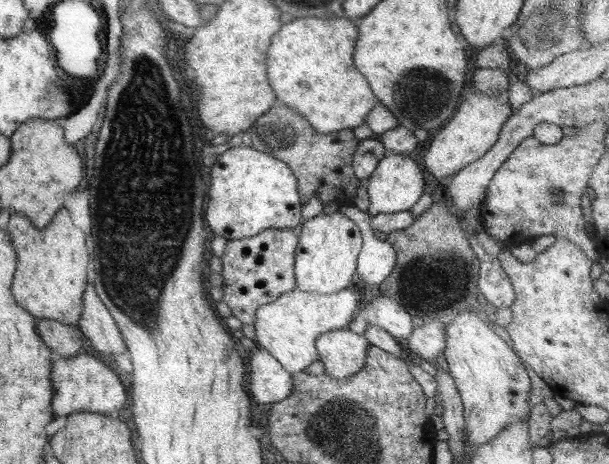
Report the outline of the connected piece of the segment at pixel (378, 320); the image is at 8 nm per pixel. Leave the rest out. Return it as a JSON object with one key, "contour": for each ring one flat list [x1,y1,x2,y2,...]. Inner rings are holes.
{"contour":[[380,295,369,302,365,308,357,311,347,328,356,334,365,335,369,326,377,326,395,339,406,341,414,330,411,317,399,302]]}

